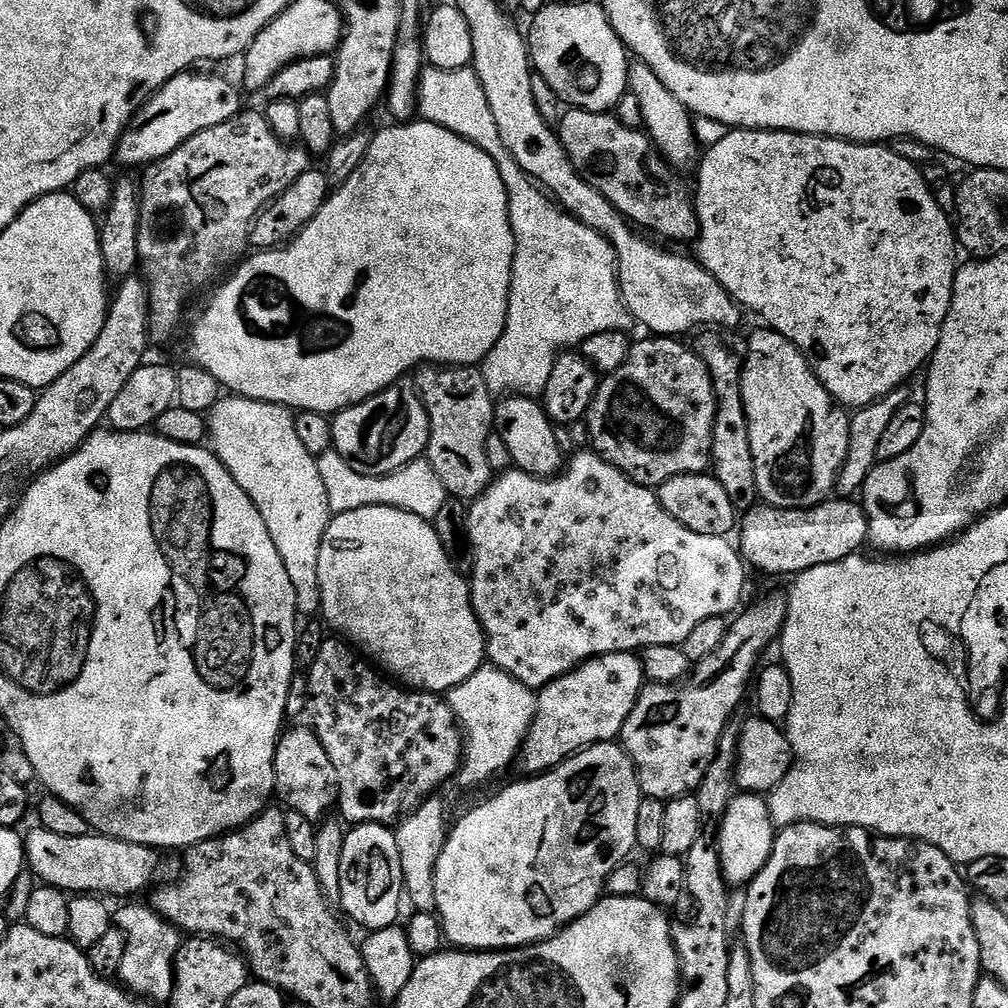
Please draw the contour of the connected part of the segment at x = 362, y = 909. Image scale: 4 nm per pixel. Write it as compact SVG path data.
M358 824L345 835L342 846L342 886L340 887L339 907L344 907L343 915L349 921L361 924L368 932L377 932L391 928L400 916L400 900L405 899L402 858L398 854L396 833L391 827L383 824Z

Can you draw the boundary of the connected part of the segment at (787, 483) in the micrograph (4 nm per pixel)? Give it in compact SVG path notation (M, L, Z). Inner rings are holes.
M760 326L748 340L748 353L742 356L740 389L750 434L750 454L754 458L757 497L770 508L812 508L825 503L833 495L836 479L846 462L849 413L822 386L798 346L767 326Z

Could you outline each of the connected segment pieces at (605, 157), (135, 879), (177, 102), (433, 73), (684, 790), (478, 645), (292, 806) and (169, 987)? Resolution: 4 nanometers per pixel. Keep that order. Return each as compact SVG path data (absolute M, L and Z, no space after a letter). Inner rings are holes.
M569 107L561 115L558 135L570 162L598 194L602 194L624 215L637 229L653 237L665 236L668 240L695 241L700 234L700 220L696 216L696 205L693 193L680 181L681 173L673 168L655 144L643 131L628 128L615 115L607 112L587 112L581 108Z
M39 826L33 828L32 833L24 836L24 859L27 871L32 871L41 885L69 894L136 898L139 892L147 893L157 883L161 853L155 848L113 836L89 834L82 838L65 838Z
M189 70L170 78L166 86L162 86L136 112L136 117L128 124L116 146L116 156L124 164L155 165L165 160L178 146L185 144L194 134L202 134L202 130L210 130L214 126L222 126L230 122L242 111L240 104L241 89L223 80L220 76L195 76Z
M431 66L425 67L420 76L418 112L423 119L466 138L474 146L478 146L478 150L490 154L490 158L494 158L494 166L498 166L502 186L506 186L508 195L508 217L516 249L512 263L506 326L494 350L490 350L490 354L481 361L480 369L483 378L486 379L487 389L492 392L493 397L509 395L541 397L549 381L550 370L554 370L554 362L561 352L583 345L584 341L592 338L594 334L628 332L633 327L632 315L624 305L624 299L620 297L616 252L606 237L590 230L590 226L586 226L581 220L575 220L563 208L553 203L529 177L525 176L522 166L514 162L510 150L506 150L506 142L502 142L502 134L498 134L498 125L494 122L490 102L486 102L486 90L482 90L482 82L475 68L469 66L458 70L442 70Z
M783 595L762 597L749 612L741 611L731 621L722 646L718 646L718 650L714 650L710 658L699 661L691 669L687 680L678 684L649 683L641 692L634 710L630 710L630 718L626 718L626 726L622 726L618 740L636 768L636 777L640 780L640 791L644 796L653 796L667 802L699 789L710 762L716 757L724 727L733 719L732 714L743 700L744 691L747 688L749 691L757 675L756 663L759 662L760 655L767 650L768 643L771 640L773 643L780 635L787 609L788 602Z
M373 507L350 510L349 513L333 515L330 526L322 538L322 550L318 554L318 570L316 573L318 574L318 582L322 590L320 602L323 619L329 625L332 623L341 632L337 633L345 641L355 645L373 665L383 669L393 681L399 682L412 690L447 694L454 686L466 682L466 678L470 678L470 674L474 674L478 669L485 667L484 631L472 605L472 589L469 581L450 562L450 558L438 538L435 527L429 521L418 517L417 514L407 513L406 510L394 508Z
M292 726L292 729L289 727L276 743L276 753L274 754L275 795L278 800L280 796L281 802L279 801L279 803L287 811L297 812L310 821L320 822L331 813L328 812L331 808L333 811L338 800L334 765L330 763L330 758L326 755L326 750L322 747L318 734L308 726L296 727L300 726Z
M124 902L119 909L114 912L115 927L122 929L128 937L126 938L126 955L122 957L122 966L118 973L118 980L123 987L127 988L134 996L139 996L153 1002L167 1002L174 988L174 966L176 965L176 955L182 943L182 933L180 929L173 926L169 920L163 920L156 909L147 903Z

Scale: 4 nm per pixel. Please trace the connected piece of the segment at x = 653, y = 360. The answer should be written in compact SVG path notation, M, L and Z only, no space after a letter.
M655 334L647 338L649 340L637 339L626 362L599 381L596 396L588 407L586 425L592 439L591 451L610 462L610 466L622 470L622 474L629 476L635 484L656 490L670 478L709 471L716 421L716 391L708 367L695 350L683 344L683 339Z

